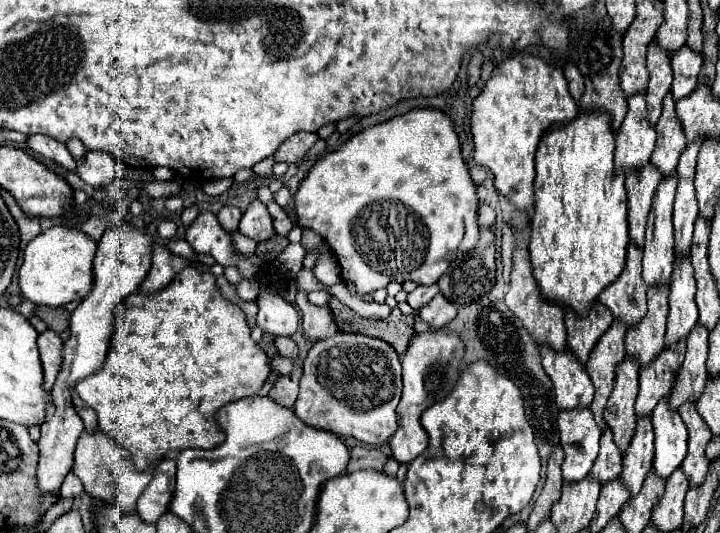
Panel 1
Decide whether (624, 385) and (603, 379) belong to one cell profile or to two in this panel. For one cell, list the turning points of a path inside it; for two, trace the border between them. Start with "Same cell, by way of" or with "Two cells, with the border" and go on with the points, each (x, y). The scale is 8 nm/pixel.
Two cells, with the border (606, 428), (604, 418), (605, 407), (614, 389), (617, 367), (626, 358)

